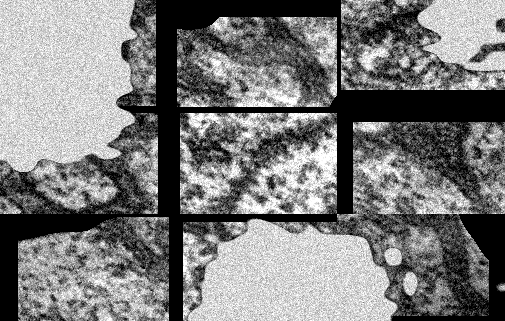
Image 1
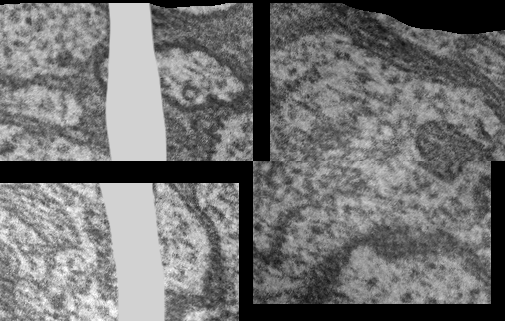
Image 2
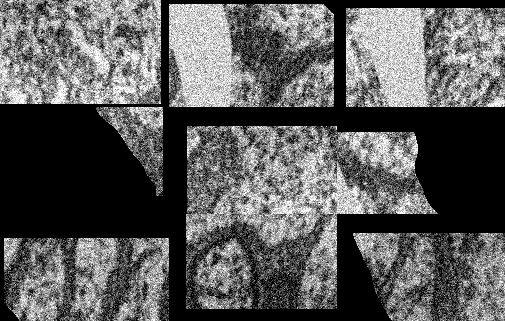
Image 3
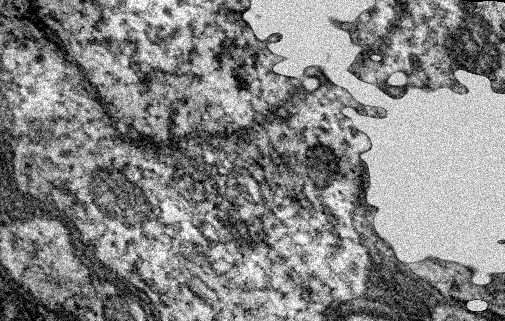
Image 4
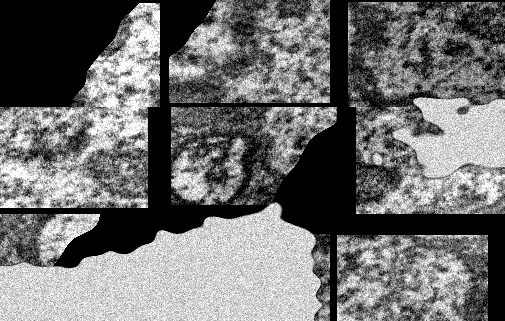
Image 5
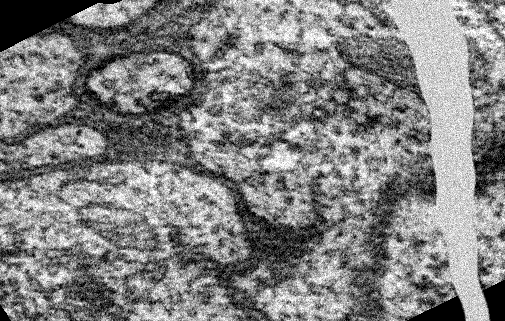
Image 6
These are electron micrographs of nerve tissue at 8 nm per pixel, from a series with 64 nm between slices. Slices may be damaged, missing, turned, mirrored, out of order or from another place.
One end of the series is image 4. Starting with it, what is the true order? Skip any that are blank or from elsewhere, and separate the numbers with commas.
4, 1, 2, 6, 3, 5

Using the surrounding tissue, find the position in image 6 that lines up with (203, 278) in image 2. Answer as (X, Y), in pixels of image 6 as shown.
(229, 237)

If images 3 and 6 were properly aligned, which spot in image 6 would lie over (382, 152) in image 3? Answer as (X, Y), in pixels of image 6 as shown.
(427, 246)

